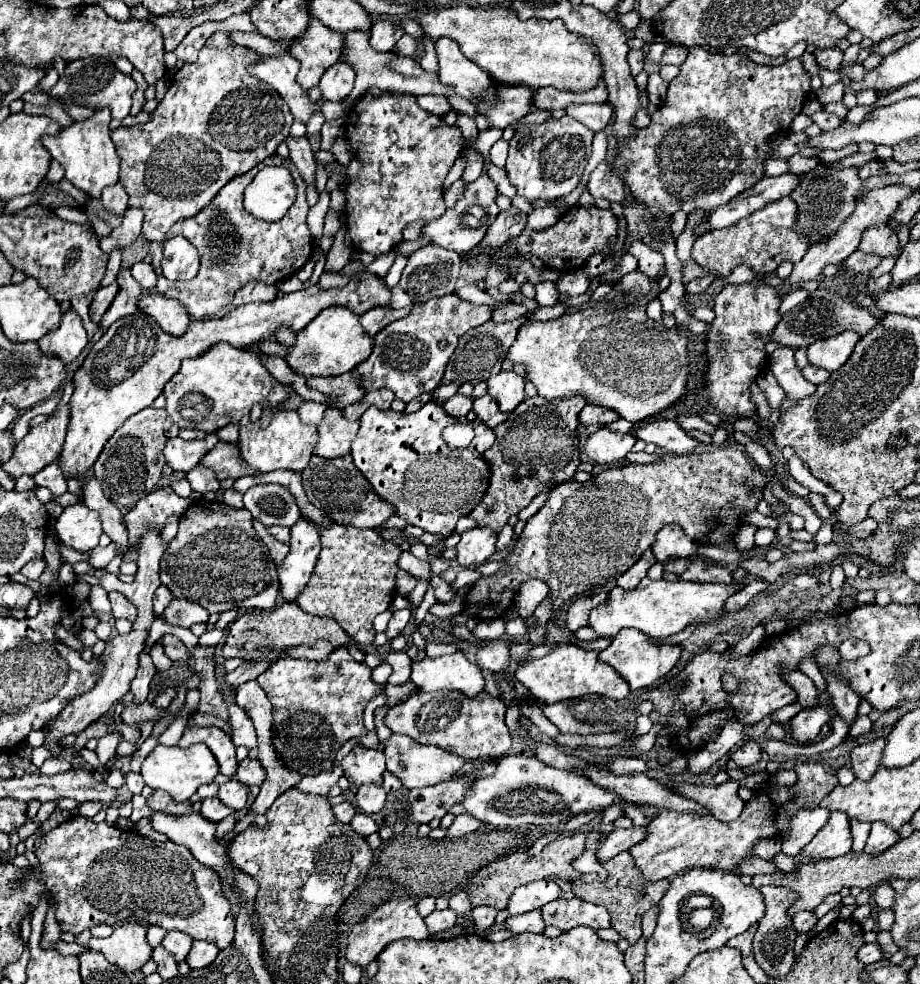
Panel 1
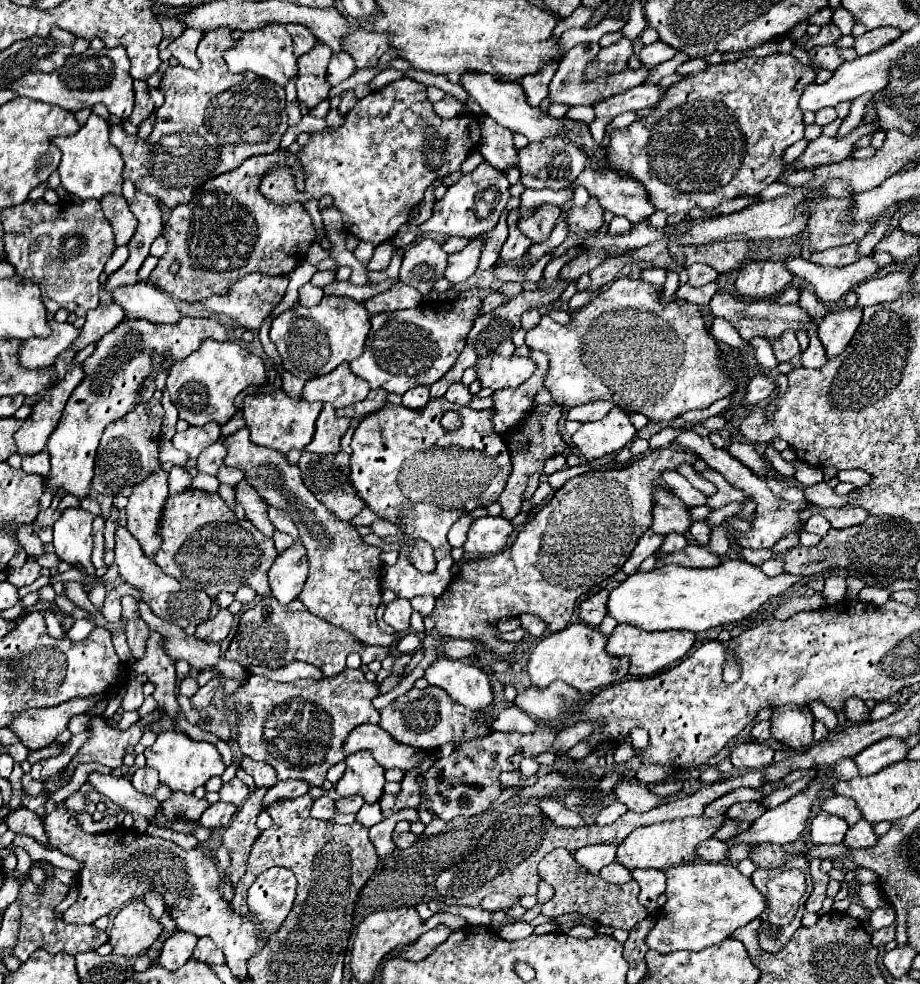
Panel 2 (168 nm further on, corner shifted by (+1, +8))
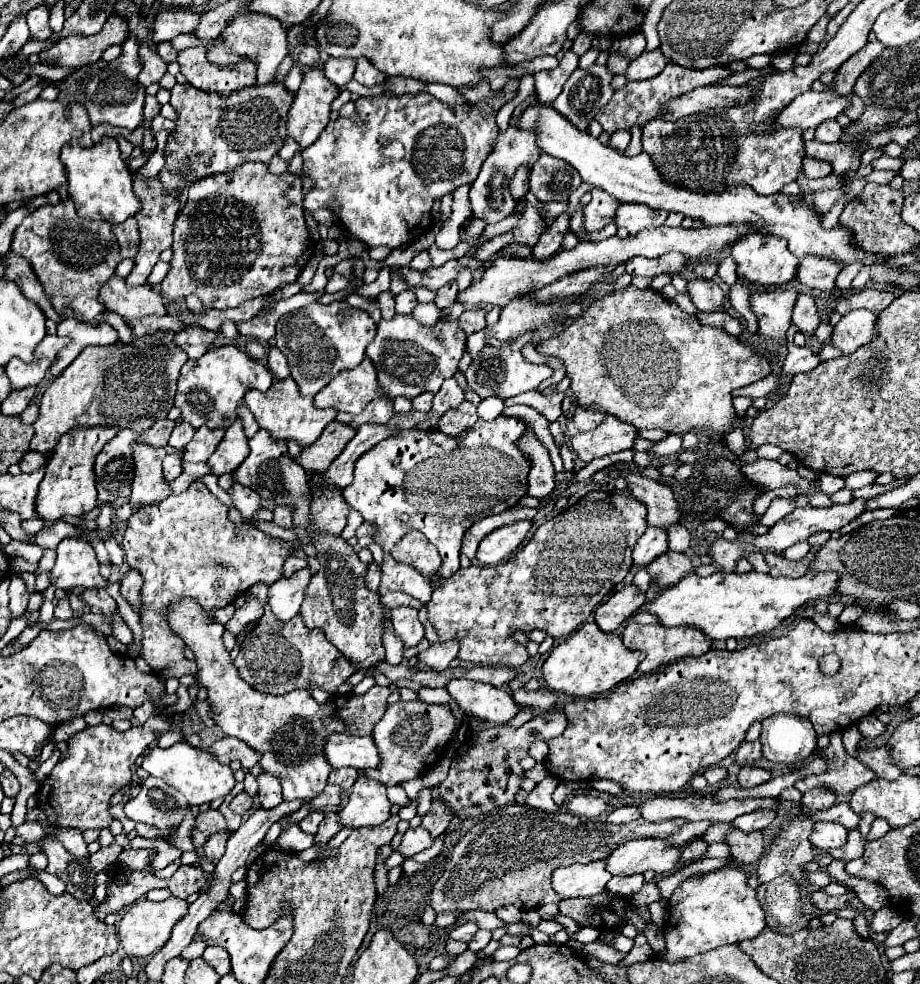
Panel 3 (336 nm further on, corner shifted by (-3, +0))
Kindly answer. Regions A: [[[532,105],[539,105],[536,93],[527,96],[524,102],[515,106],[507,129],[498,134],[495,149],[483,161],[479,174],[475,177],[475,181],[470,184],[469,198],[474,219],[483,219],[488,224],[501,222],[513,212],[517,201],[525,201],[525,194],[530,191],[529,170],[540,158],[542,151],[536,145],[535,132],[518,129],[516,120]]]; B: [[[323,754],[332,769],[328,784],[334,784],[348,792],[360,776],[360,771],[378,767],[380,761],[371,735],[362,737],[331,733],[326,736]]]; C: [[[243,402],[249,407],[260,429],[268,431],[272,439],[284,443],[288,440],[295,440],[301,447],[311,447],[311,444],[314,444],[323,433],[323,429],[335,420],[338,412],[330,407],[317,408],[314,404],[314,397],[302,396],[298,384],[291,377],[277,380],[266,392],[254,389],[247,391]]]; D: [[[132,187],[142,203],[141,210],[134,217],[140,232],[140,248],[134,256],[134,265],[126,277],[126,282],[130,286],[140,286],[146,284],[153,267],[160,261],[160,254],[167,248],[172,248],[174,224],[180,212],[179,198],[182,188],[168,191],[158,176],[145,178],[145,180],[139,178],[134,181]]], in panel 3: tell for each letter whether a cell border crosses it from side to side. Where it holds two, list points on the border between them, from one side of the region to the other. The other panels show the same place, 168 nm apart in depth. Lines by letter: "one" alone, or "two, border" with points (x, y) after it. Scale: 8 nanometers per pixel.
A: two, border (528, 170), (520, 166), (509, 180), (508, 188), (510, 195), (516, 201)
B: two, border (332, 769), (349, 766), (359, 771)
C: one
D: one

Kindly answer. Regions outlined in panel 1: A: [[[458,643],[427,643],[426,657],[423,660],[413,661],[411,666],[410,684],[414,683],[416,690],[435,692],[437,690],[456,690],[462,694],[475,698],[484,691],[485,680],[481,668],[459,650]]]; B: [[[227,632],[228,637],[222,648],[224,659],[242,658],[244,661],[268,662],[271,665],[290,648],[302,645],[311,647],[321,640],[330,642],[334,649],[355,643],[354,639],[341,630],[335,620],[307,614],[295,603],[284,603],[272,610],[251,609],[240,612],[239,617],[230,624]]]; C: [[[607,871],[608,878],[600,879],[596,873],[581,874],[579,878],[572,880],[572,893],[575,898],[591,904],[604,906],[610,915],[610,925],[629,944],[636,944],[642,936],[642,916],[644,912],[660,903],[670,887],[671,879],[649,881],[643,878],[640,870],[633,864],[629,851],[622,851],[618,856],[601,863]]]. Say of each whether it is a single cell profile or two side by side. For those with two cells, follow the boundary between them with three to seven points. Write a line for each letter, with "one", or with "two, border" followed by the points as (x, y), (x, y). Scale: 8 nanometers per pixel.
A: two, border (458, 650), (438, 657), (426, 657)
B: one
C: one

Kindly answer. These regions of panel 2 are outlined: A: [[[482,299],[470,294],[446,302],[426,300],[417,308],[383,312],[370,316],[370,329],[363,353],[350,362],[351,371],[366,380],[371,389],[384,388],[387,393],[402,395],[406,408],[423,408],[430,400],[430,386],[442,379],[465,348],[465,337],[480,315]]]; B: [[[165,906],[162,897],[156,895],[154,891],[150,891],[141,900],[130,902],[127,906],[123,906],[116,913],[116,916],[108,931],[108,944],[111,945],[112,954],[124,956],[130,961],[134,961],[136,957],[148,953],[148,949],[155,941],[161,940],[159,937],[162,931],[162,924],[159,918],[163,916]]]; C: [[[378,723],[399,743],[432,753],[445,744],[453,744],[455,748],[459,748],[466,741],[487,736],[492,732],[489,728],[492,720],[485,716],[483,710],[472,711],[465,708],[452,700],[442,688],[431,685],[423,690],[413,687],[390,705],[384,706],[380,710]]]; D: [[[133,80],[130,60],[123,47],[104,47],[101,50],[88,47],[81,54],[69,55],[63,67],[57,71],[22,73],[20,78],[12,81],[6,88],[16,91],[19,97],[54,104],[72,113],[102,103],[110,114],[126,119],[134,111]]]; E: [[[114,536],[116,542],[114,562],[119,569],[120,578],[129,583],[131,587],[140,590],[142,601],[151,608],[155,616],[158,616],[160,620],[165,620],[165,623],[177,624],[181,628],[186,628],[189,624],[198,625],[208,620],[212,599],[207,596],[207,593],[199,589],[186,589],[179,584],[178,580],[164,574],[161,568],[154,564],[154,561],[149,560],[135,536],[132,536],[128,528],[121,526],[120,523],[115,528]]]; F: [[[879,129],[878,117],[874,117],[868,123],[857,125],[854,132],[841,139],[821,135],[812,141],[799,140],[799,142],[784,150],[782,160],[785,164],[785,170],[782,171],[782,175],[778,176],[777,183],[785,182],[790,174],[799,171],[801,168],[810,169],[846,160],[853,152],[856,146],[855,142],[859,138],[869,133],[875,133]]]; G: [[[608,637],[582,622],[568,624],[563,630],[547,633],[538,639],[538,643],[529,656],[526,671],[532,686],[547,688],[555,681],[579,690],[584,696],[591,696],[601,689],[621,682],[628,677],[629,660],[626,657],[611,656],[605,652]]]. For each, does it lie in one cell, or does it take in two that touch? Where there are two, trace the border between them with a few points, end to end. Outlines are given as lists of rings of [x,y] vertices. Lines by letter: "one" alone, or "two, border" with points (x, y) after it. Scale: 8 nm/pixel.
A: two, border (429, 386), (425, 384), (416, 385), (402, 395)
B: two, border (143, 899), (142, 901), (149, 908), (150, 915), (158, 921)
C: one
D: one
E: one
F: two, border (808, 141), (804, 150), (785, 165)
G: one

